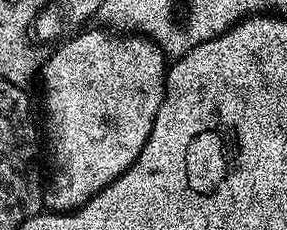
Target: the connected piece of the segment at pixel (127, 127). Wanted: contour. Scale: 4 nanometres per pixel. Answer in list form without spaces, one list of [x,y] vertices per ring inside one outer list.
[[[102,27],[97,28],[86,29],[83,33],[76,34],[75,37],[68,38],[69,36],[67,36],[61,42],[63,45],[47,61],[45,58],[44,64],[40,69],[40,81],[42,77],[42,101],[46,104],[46,125],[44,121],[44,129],[45,132],[46,129],[50,132],[50,149],[54,152],[54,174],[51,177],[49,174],[48,184],[45,186],[42,194],[42,204],[51,213],[71,213],[79,205],[91,201],[101,189],[108,187],[108,183],[112,183],[124,170],[132,167],[132,163],[140,155],[140,151],[144,151],[144,143],[148,143],[148,135],[152,135],[152,123],[156,123],[156,111],[160,111],[160,103],[164,99],[168,58],[159,49],[158,44],[150,40],[149,37],[123,35],[118,31],[107,31]]]

